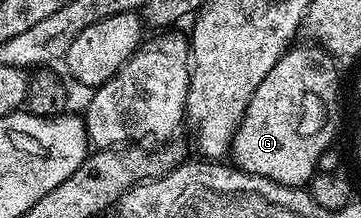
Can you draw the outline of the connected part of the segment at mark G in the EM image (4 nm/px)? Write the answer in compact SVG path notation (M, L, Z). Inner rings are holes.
M314 44L288 49L269 76L257 84L257 92L245 108L245 116L231 141L230 161L247 174L256 174L282 186L306 187L315 177L321 154L335 142L335 121L339 118L339 70L336 59Z

